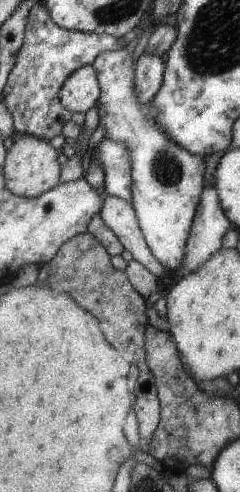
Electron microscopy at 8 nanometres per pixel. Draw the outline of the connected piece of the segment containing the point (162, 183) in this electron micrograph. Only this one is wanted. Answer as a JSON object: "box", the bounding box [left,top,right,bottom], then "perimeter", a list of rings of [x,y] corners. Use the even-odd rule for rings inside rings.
{"box":[90,46,207,273],"perimeter":[[[123,46],[116,51],[101,51],[95,56],[90,67],[96,74],[100,93],[94,106],[97,107],[98,124],[101,124],[105,130],[104,137],[110,141],[123,143],[128,148],[132,182],[132,203],[130,205],[133,207],[139,228],[151,254],[170,273],[176,270],[184,257],[184,246],[200,194],[204,188],[207,166],[200,156],[192,155],[182,146],[176,145],[157,125],[154,125],[148,115],[151,100],[149,103],[138,103],[133,88],[134,60],[131,58],[131,54]]]}

